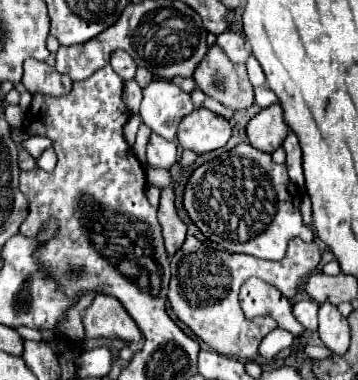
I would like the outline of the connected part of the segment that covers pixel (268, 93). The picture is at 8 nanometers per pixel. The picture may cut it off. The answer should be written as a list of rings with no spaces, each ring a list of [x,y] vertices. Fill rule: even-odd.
[[[266,86],[256,88],[256,90],[254,90],[254,94],[255,103],[260,106],[260,108],[268,108],[270,104],[274,104],[274,102],[276,102],[276,96],[274,96],[274,94],[272,94],[272,90],[270,90],[270,88],[266,88]]]

